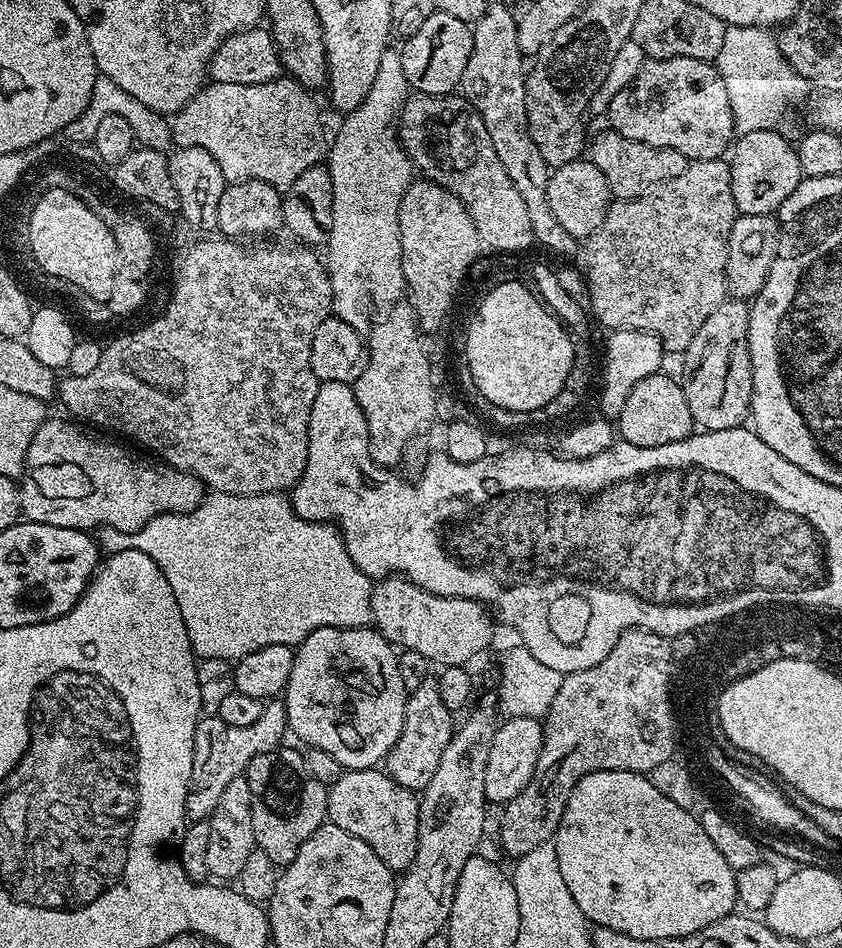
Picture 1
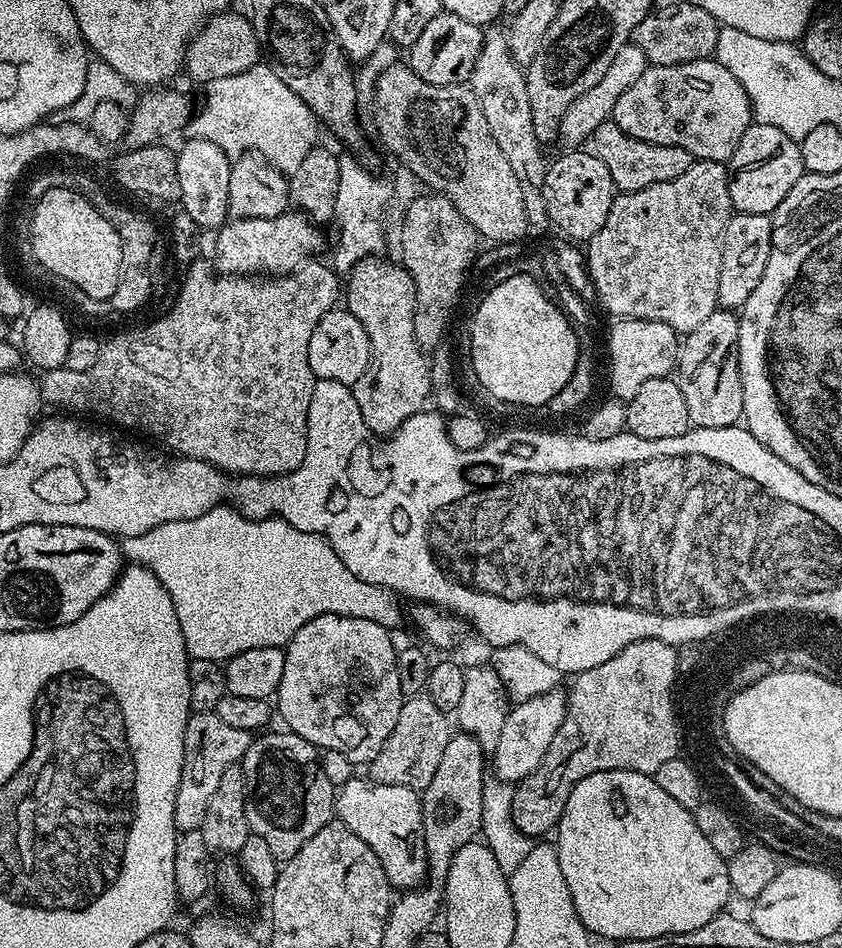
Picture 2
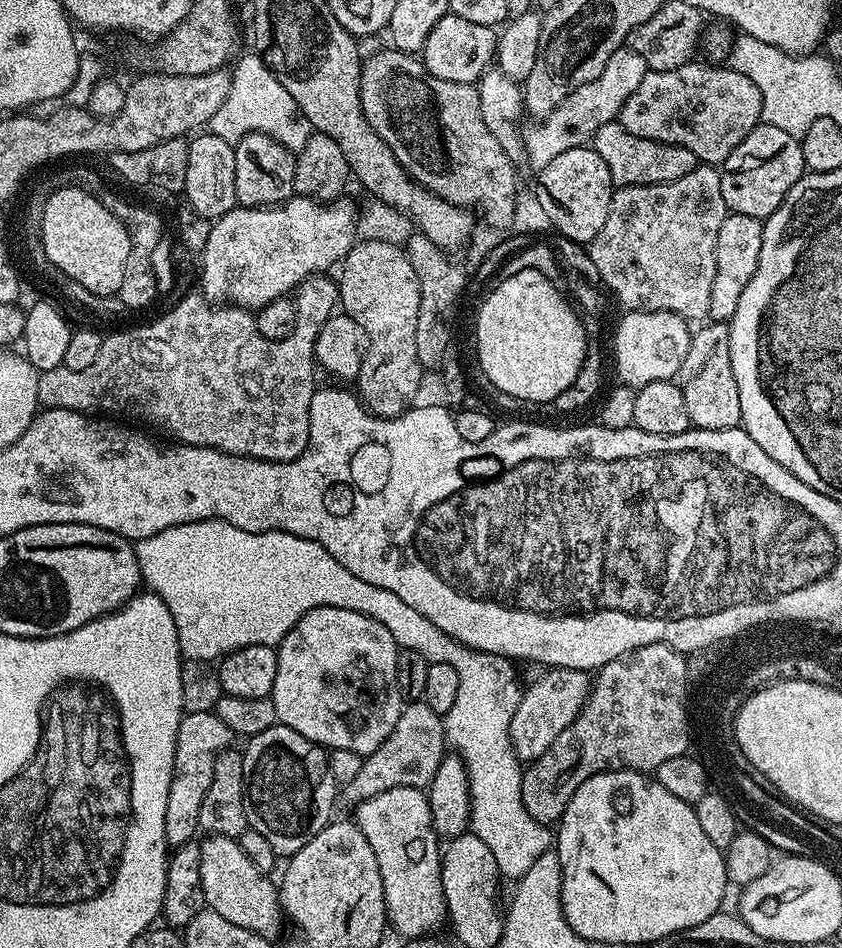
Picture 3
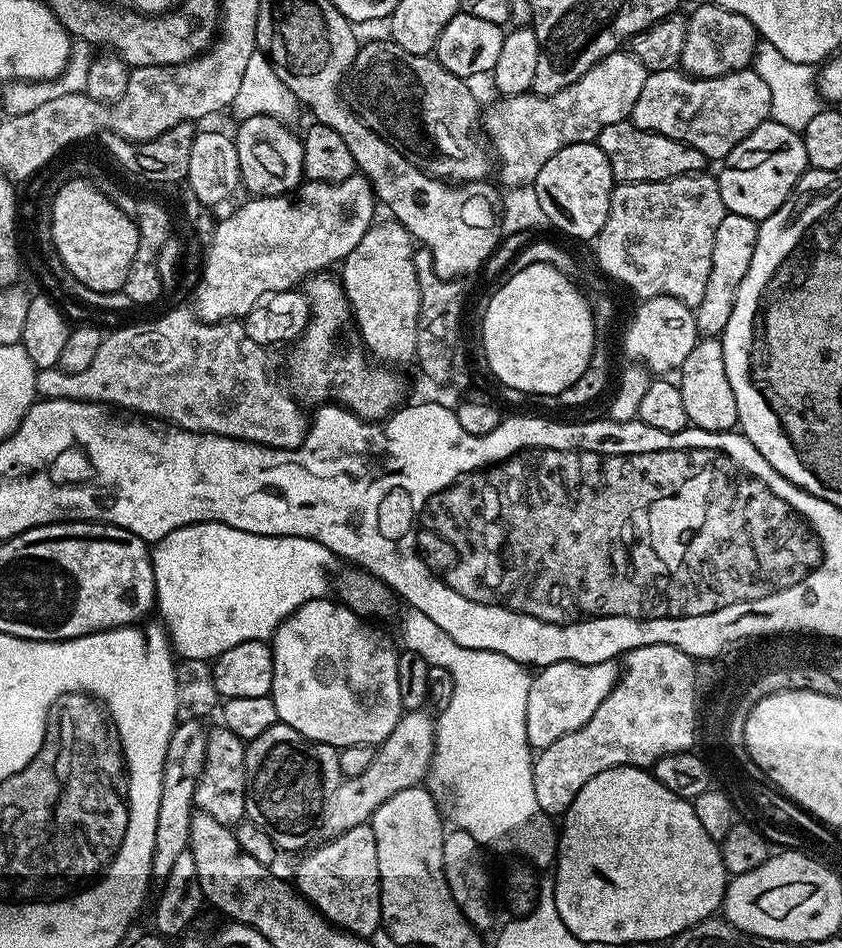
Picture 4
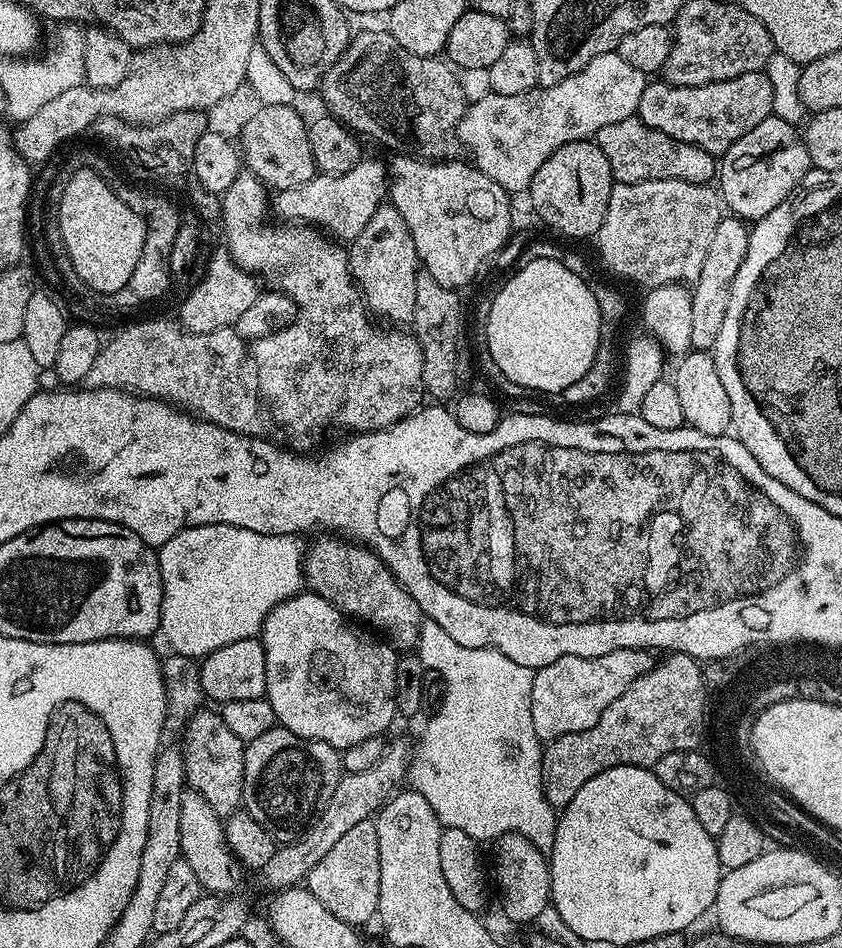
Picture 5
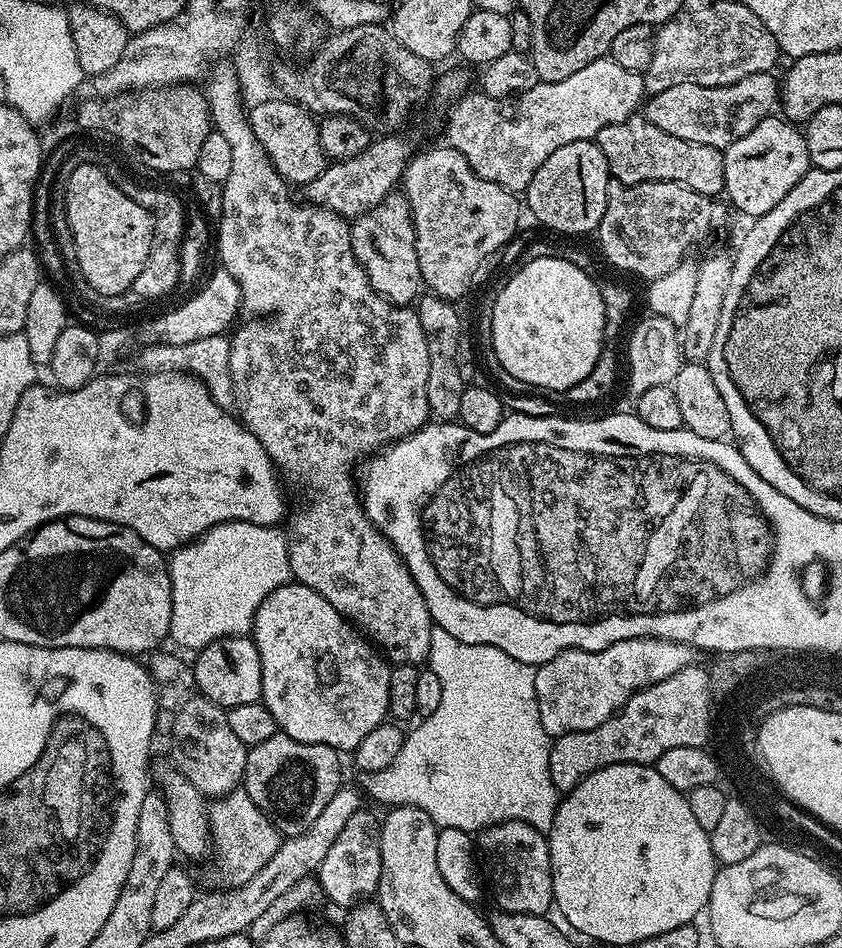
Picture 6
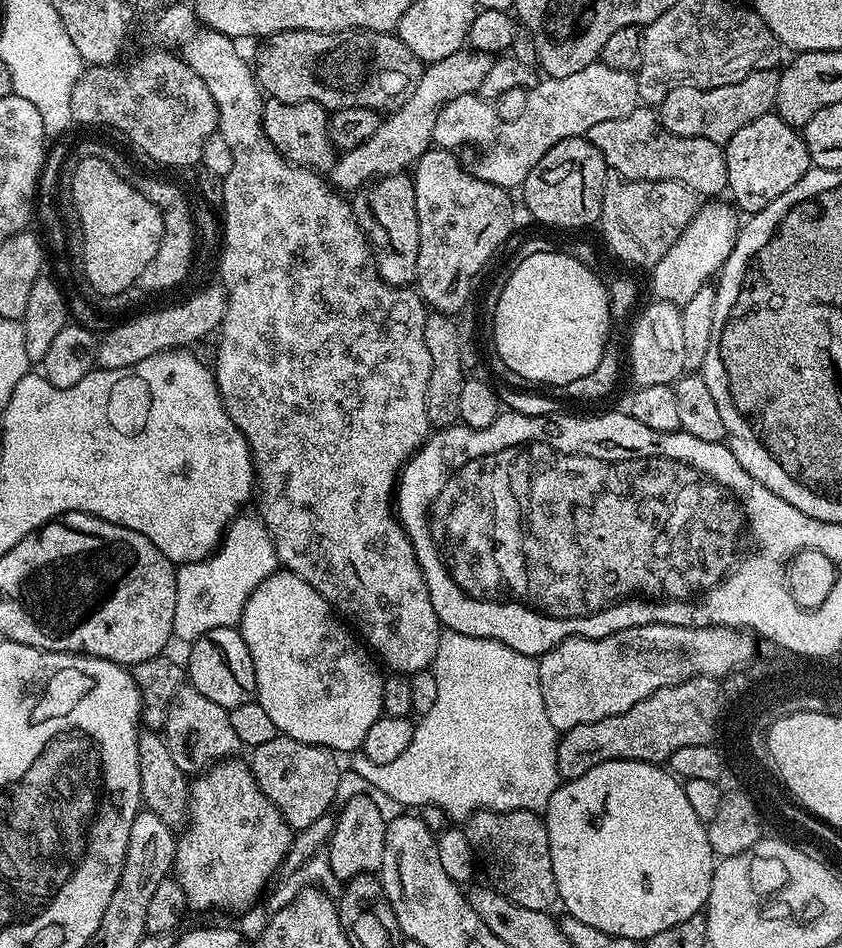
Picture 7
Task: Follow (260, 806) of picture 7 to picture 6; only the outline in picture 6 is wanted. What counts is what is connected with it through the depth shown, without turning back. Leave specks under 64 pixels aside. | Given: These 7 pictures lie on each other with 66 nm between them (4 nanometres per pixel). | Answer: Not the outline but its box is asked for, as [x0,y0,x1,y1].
[208,790,282,889]

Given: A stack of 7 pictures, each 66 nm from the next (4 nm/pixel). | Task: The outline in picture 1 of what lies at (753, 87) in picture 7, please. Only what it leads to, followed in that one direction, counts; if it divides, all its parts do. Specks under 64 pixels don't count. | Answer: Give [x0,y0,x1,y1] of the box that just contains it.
[606,58,737,162]

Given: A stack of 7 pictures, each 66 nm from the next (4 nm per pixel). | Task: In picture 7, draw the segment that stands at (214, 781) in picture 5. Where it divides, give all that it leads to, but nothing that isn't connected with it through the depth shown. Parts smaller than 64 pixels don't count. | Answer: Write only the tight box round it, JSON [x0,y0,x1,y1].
[162,686,242,774]

